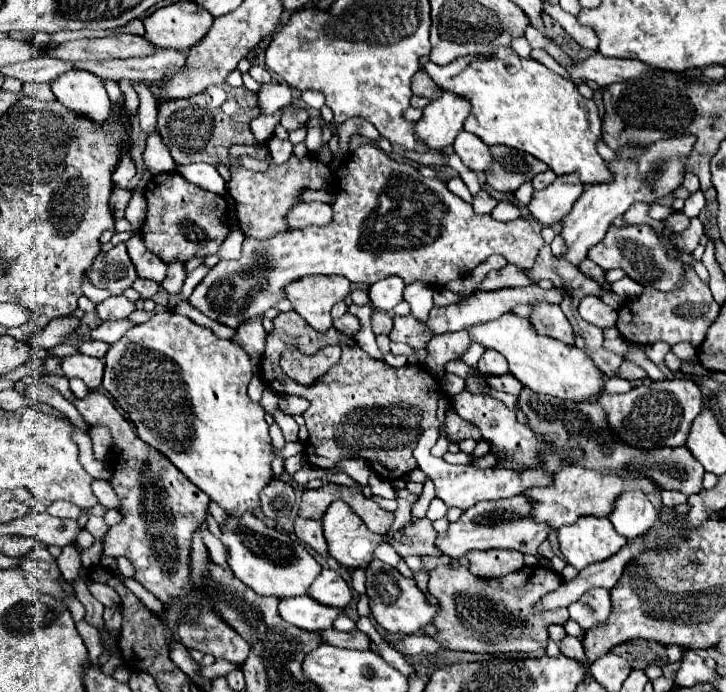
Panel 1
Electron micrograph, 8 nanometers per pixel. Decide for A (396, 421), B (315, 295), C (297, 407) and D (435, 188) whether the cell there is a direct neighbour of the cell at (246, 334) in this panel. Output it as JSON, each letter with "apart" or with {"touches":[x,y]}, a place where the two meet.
{"A":{"touches":[264,347]},"B":"apart","C":"apart","D":{"touches":[246,320]}}

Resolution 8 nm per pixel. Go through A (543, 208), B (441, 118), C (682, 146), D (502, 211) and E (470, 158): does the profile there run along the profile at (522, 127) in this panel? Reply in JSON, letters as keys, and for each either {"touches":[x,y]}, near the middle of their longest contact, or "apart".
{"A":{"touches":[577,174]},"B":{"touches":[463,98]},"C":{"touches":[603,181]},"D":"apart","E":{"touches":[476,137]}}

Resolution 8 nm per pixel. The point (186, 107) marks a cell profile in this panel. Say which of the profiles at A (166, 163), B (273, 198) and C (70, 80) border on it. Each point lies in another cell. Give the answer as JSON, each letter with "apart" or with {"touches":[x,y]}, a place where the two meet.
{"A":{"touches":[166,145]},"B":{"touches":[230,160]},"C":"apart"}

